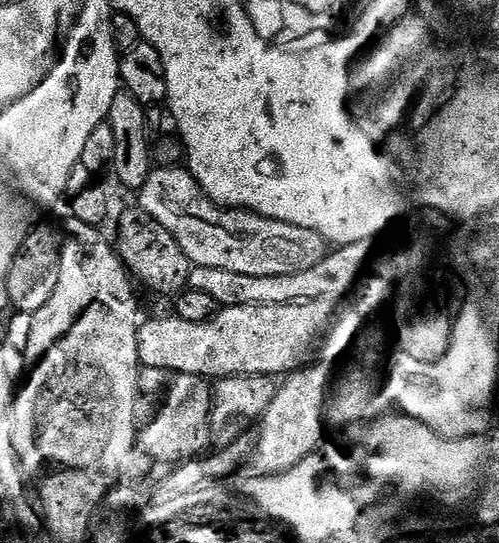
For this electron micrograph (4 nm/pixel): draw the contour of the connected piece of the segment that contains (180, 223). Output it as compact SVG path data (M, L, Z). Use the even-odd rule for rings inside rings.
M171 166L152 169L149 180L145 180L143 187L138 190L137 198L141 209L149 212L153 220L169 228L173 240L181 244L192 267L222 268L225 272L241 272L241 276L290 276L293 272L305 272L321 264L329 252L329 243L309 228L297 228L293 224L263 218L254 210L236 210L217 205L186 168Z

